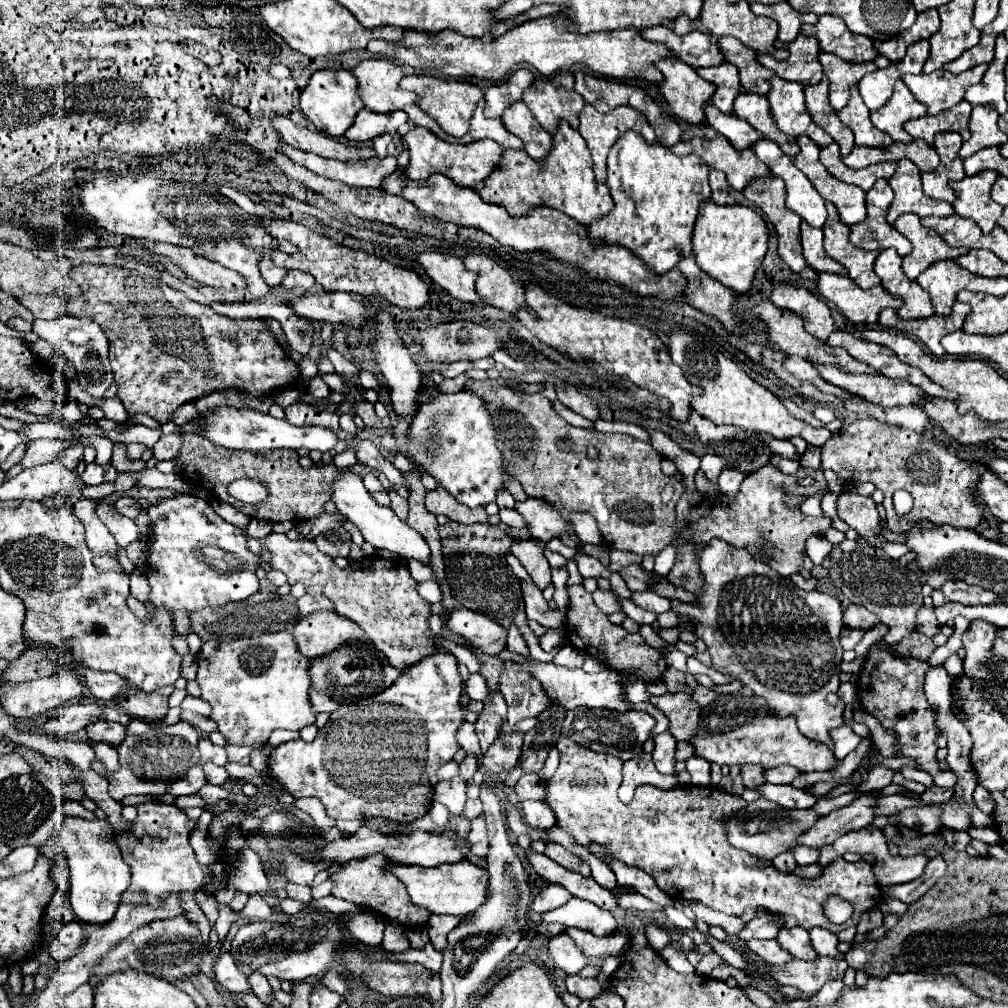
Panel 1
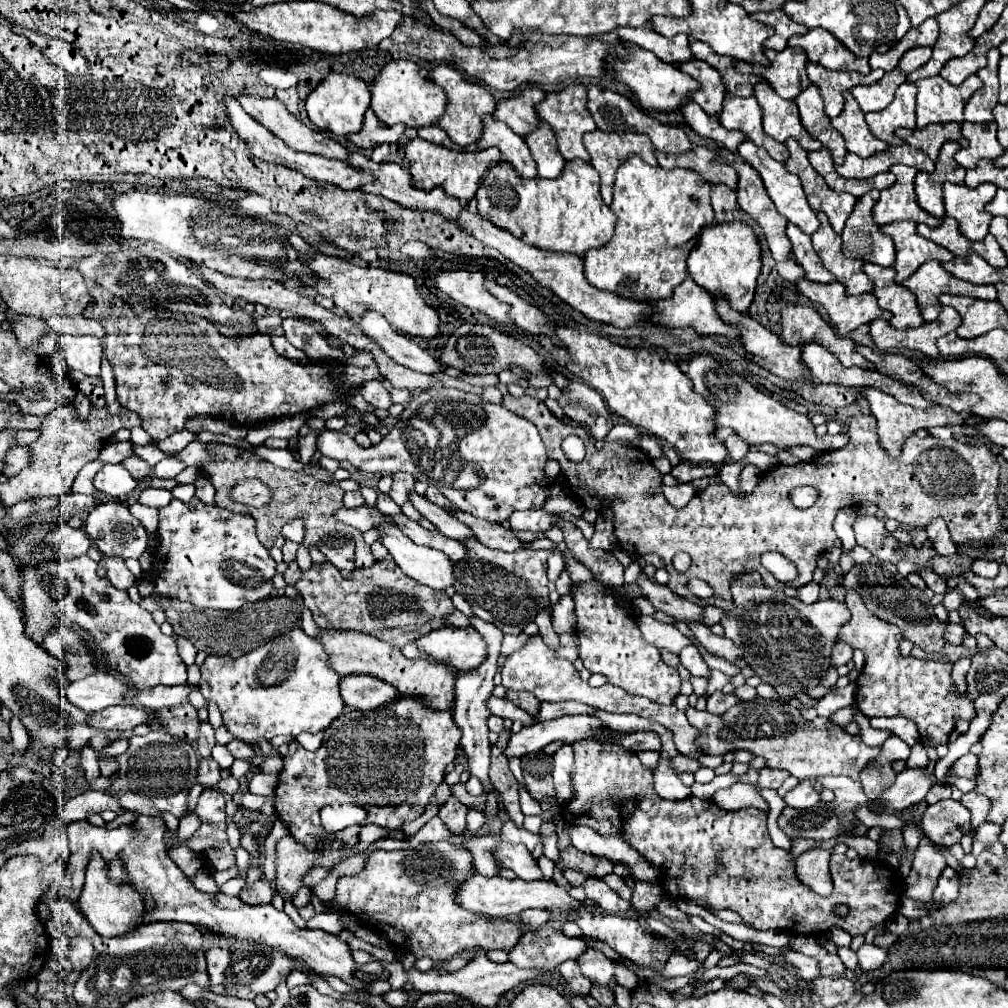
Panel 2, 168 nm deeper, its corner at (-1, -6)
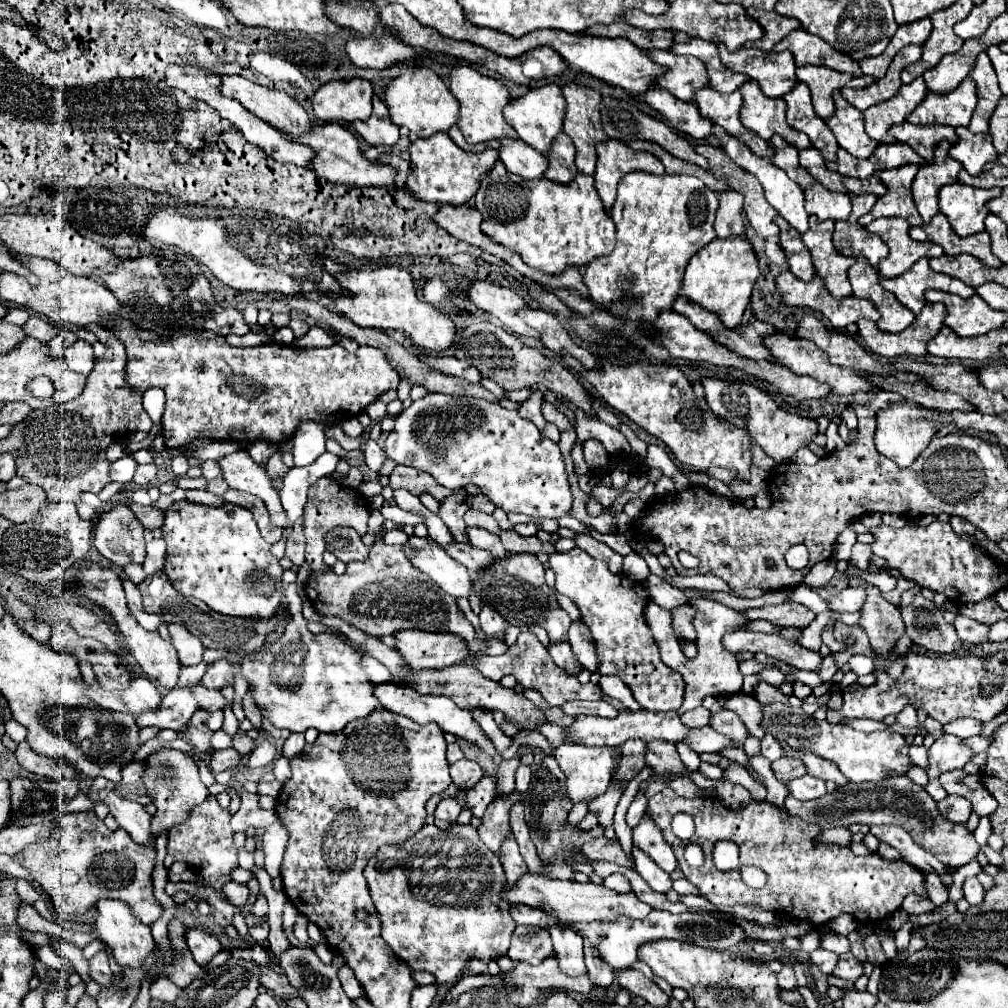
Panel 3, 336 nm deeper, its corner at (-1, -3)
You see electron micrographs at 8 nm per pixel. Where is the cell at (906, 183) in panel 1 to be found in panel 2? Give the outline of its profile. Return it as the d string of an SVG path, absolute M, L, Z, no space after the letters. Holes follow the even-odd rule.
M896 164L890 168L890 172L896 176L896 182L880 192L880 200L872 210L872 218L878 226L890 224L894 220L912 220L912 222L924 222L926 226L938 226L942 220L924 214L922 208L918 208L916 194L914 194L914 176L916 170L910 166Z

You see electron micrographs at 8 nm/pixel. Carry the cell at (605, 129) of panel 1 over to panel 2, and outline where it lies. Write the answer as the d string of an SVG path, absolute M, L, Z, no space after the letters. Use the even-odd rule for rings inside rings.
M600 130L584 136L584 146L592 156L592 166L600 174L600 192L606 204L612 202L614 174L620 162L626 162L630 156L640 156L650 166L658 166L654 156L654 146L644 134L604 134Z

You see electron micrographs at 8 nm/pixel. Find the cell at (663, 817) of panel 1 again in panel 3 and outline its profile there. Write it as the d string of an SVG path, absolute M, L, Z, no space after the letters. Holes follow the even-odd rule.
M670 787L660 791L660 795L654 795L648 803L648 817L652 817L652 821L660 827L664 839L672 845L674 853L676 853L676 859L678 859L678 867L680 871L684 873L684 877L696 885L700 889L700 893L710 901L714 903L716 907L732 907L732 905L756 905L764 911L774 911L778 915L782 915L784 919L798 919L798 921L810 921L814 927L818 925L824 925L832 919L836 919L838 915L852 915L854 919L858 919L858 913L860 915L866 915L868 921L882 921L886 917L890 917L896 909L900 909L902 905L902 899L908 895L908 893L918 893L918 895L926 895L926 889L924 889L924 873L918 871L916 867L908 865L906 861L898 859L898 861L888 861L888 859L882 859L880 855L872 853L872 855L866 855L866 857L856 857L850 847L840 847L840 845L814 845L814 837L818 835L820 827L814 827L810 823L804 823L802 819L798 817L790 817L786 811L780 811L776 805L768 803L768 801L752 801L750 805L746 805L744 809L740 811L734 811L734 809L728 809L724 807L722 801L718 799L712 799L712 797L698 797L698 799L686 799L686 797L680 797L676 795ZM676 813L688 813L694 817L694 825L696 825L696 831L692 835L690 841L680 841L672 829L670 829L670 823L672 823L672 817ZM720 839L728 839L728 841L734 841L738 847L740 847L740 865L758 865L760 869L766 871L768 875L768 883L762 887L762 889L750 889L742 883L740 879L740 871L738 869L732 869L732 871L718 871L712 863L712 847L716 841ZM690 843L698 843L702 849L704 849L704 855L706 855L706 861L702 867L690 867L684 859L684 849L686 845Z

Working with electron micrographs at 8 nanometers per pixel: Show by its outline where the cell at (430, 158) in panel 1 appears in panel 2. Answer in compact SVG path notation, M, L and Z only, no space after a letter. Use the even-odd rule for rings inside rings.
M424 138L410 140L406 144L404 152L406 152L406 158L410 162L410 178L412 178L414 188L420 188L420 190L442 188L448 196L462 200L464 206L468 204L468 200L472 200L476 196L476 190L478 190L486 170L500 162L498 148L488 148L482 152L456 152L456 150L446 148L446 146L426 142Z

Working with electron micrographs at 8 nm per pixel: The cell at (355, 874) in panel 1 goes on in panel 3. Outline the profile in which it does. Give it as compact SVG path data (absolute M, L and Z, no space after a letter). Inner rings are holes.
M458 823L450 829L430 825L430 835L436 837L434 849L426 839L426 831L418 831L418 835L406 841L406 845L412 845L412 873L398 875L394 865L388 865L388 873L368 871L368 887L376 915L382 921L382 939L390 945L394 955L406 961L414 971L428 971L436 977L438 983L450 987L464 973L468 959L476 957L488 963L494 957L506 955L516 923L510 919L510 905L498 903L498 899L494 899L494 895L506 887L506 877L502 875L498 857L478 839L476 829L472 825Z

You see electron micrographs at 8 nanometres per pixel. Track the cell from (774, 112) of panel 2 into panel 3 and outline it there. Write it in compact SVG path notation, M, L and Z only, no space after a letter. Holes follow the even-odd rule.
M754 79L744 83L740 87L740 93L744 99L744 105L740 109L740 119L748 129L756 131L764 139L770 139L772 135L780 135L796 149L812 147L808 135L802 135L800 131L794 131L794 127L788 125L784 99L766 97L760 91L758 81L754 83Z

